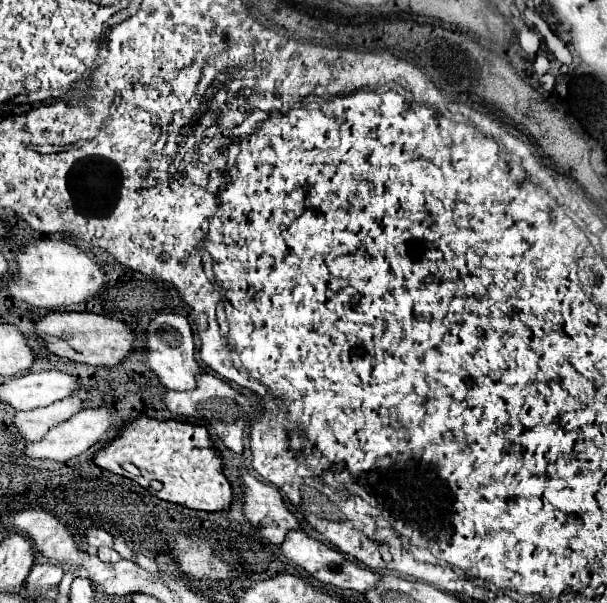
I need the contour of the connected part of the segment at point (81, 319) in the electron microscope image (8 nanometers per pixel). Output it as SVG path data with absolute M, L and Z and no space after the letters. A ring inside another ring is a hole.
M48 312L34 322L34 332L50 354L90 366L116 366L132 354L136 342L136 334L124 322L88 312Z

